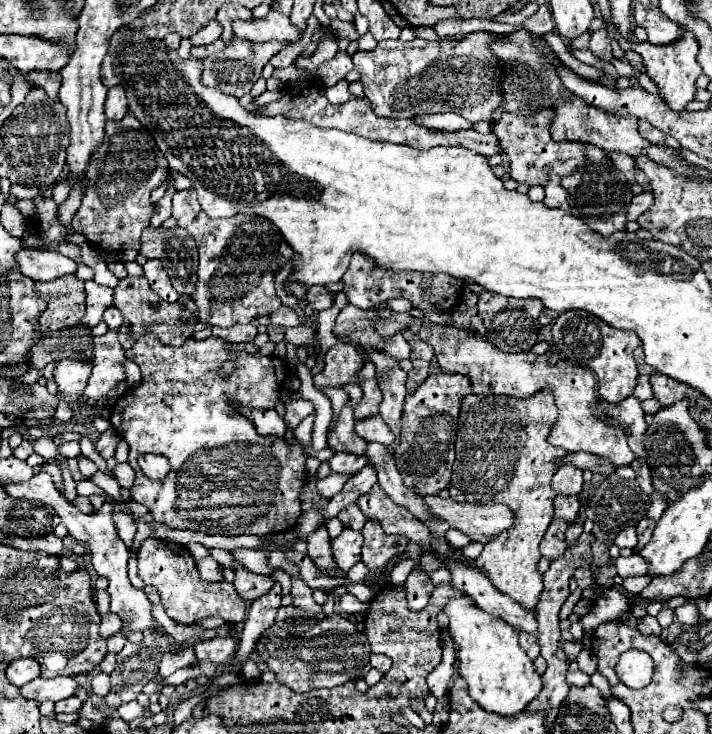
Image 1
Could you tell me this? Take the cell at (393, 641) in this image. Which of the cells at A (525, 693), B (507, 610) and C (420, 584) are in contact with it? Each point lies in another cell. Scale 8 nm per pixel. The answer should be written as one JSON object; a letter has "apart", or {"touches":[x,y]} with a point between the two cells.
{"A":{"touches":[450,599]},"B":{"touches":[458,589]},"C":{"touches":[406,599]}}

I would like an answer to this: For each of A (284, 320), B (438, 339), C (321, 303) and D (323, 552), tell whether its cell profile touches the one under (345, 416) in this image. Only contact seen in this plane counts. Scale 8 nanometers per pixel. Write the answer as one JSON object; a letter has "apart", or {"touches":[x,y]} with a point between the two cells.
{"A":"apart","B":"apart","C":"apart","D":"apart"}

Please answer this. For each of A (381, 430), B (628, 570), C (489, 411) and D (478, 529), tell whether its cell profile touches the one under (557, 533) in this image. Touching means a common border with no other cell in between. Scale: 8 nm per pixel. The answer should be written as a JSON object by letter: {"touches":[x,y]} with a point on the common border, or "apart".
{"A":"apart","B":"apart","C":{"touches":[542,537]},"D":"apart"}

